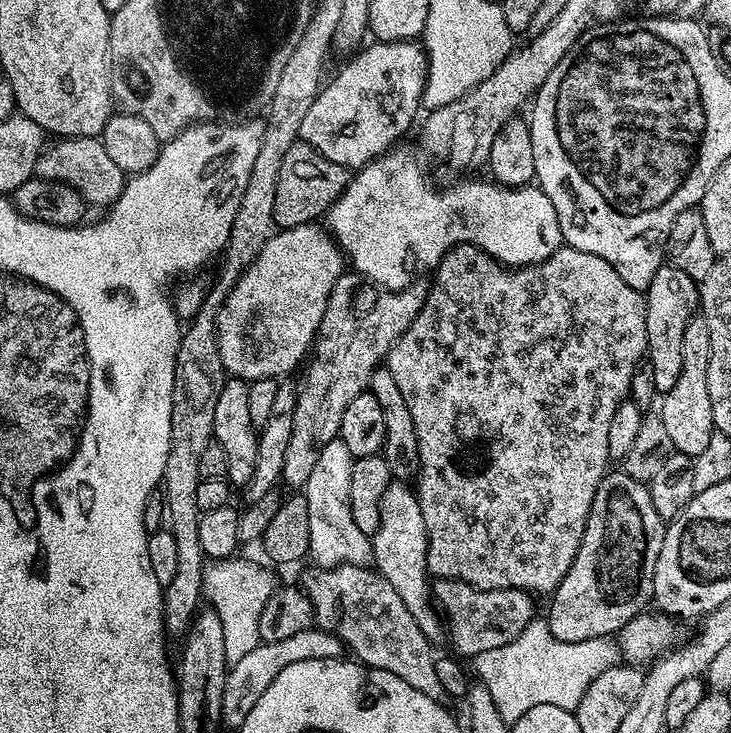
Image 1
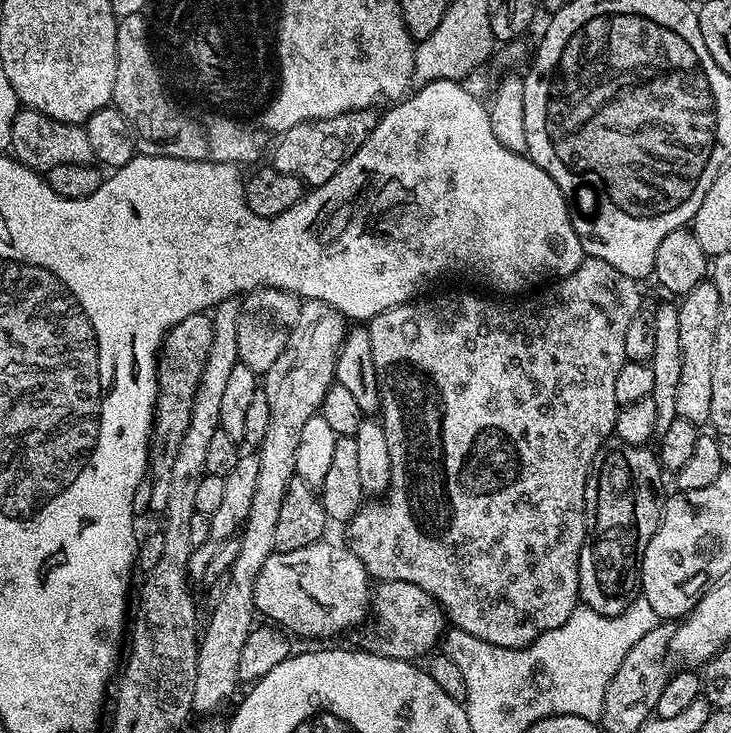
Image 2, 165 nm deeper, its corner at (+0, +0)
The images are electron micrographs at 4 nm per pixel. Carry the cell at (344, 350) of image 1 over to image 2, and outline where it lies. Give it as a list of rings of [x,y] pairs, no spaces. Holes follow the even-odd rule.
[[[304,300],[298,310],[298,322],[294,322],[294,330],[282,350],[278,354],[278,362],[270,366],[270,370],[263,373],[262,390],[266,394],[266,402],[270,402],[270,430],[268,437],[258,445],[260,458],[258,468],[258,483],[254,489],[254,503],[250,506],[250,514],[244,522],[244,527],[239,533],[240,549],[231,569],[232,581],[218,606],[207,613],[208,625],[203,625],[198,650],[198,678],[194,678],[194,706],[193,713],[212,712],[232,691],[238,687],[238,662],[242,659],[242,646],[246,646],[246,638],[252,633],[254,621],[252,616],[257,615],[254,602],[254,582],[258,578],[258,570],[262,570],[266,558],[276,551],[274,546],[274,533],[276,523],[282,507],[282,498],[286,498],[286,490],[296,476],[296,451],[298,438],[302,438],[302,426],[310,417],[317,415],[320,403],[326,398],[326,390],[336,378],[336,359],[340,347],[344,344],[346,331],[346,318],[334,306],[321,300]]]

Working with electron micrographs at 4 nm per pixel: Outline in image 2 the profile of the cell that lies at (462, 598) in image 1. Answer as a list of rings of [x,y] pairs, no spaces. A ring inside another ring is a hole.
[[[381,580],[373,587],[370,619],[359,629],[359,647],[395,660],[419,661],[441,643],[446,631],[446,617],[440,603],[414,582]]]

